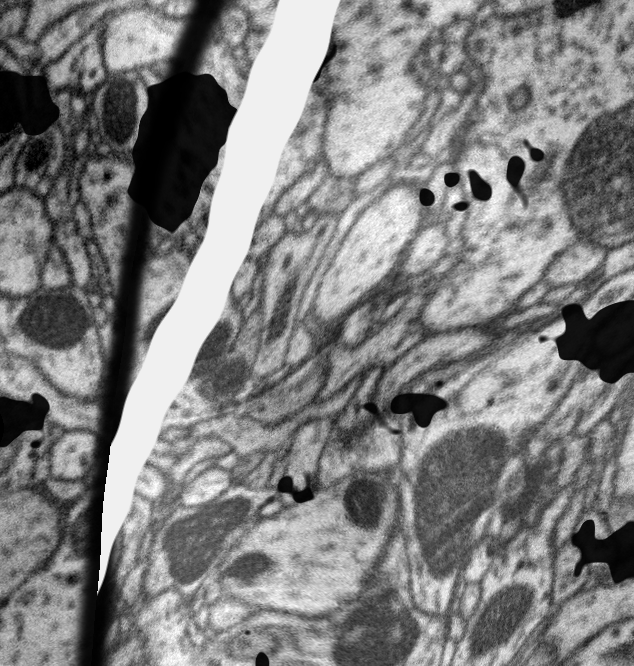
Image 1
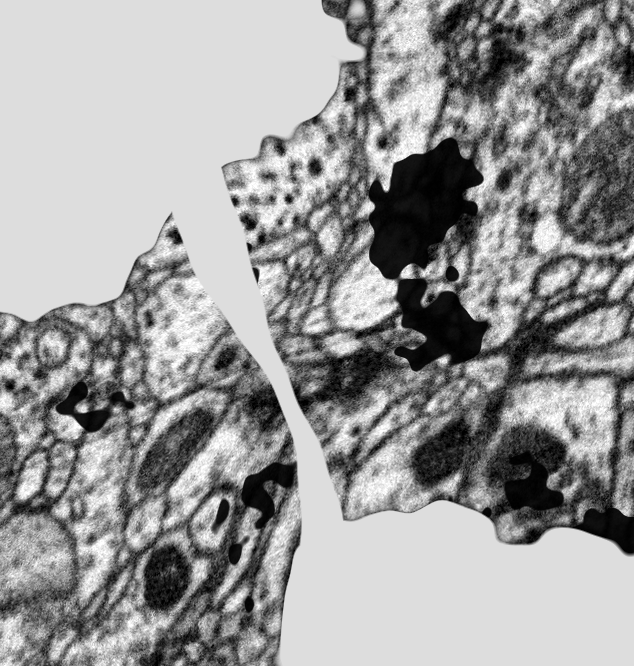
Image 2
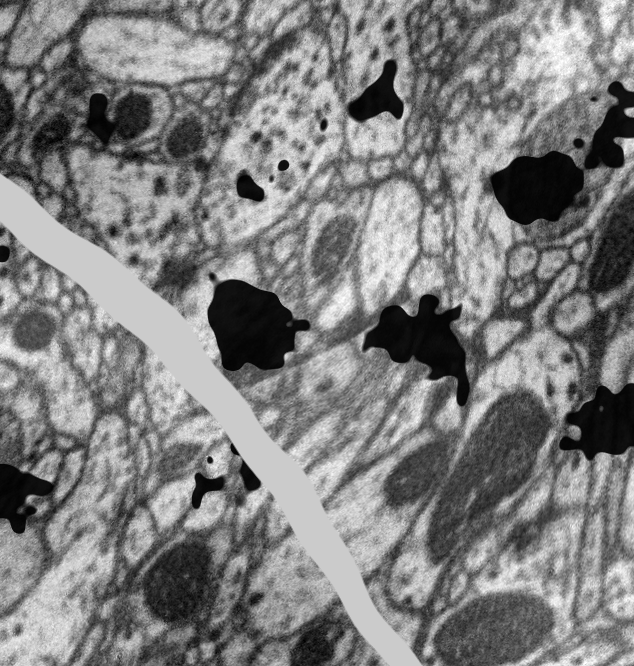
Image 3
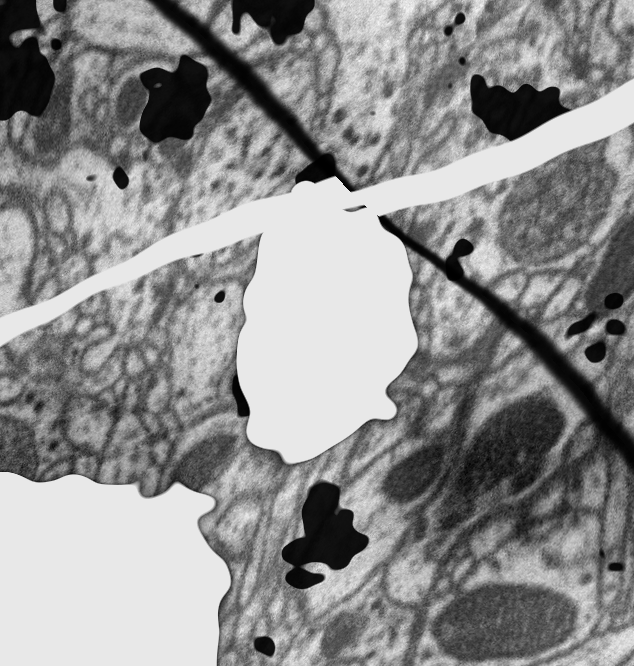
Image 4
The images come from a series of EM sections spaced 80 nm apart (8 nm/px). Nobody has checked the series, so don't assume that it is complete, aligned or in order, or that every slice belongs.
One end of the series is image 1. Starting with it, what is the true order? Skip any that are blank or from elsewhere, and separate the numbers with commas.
1, 3, 4, 2

